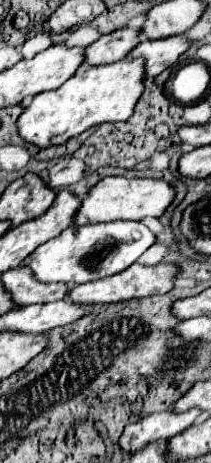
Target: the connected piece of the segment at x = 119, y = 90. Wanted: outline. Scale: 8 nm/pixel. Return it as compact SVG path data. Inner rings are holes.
M123 58L113 64L101 64L91 68L81 66L77 74L71 76L63 86L59 86L57 90L41 92L33 98L33 102L25 108L17 122L19 134L31 144L47 148L53 144L63 144L91 126L127 120L143 94L143 80L145 80L143 58Z

